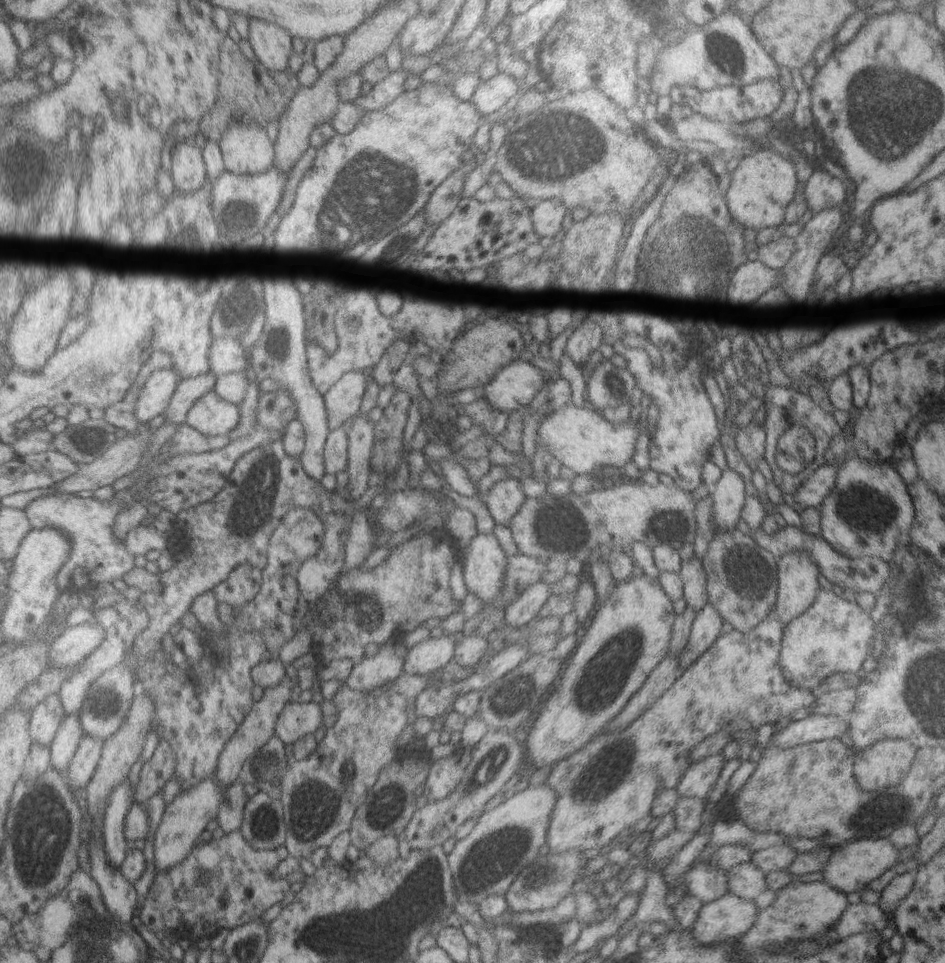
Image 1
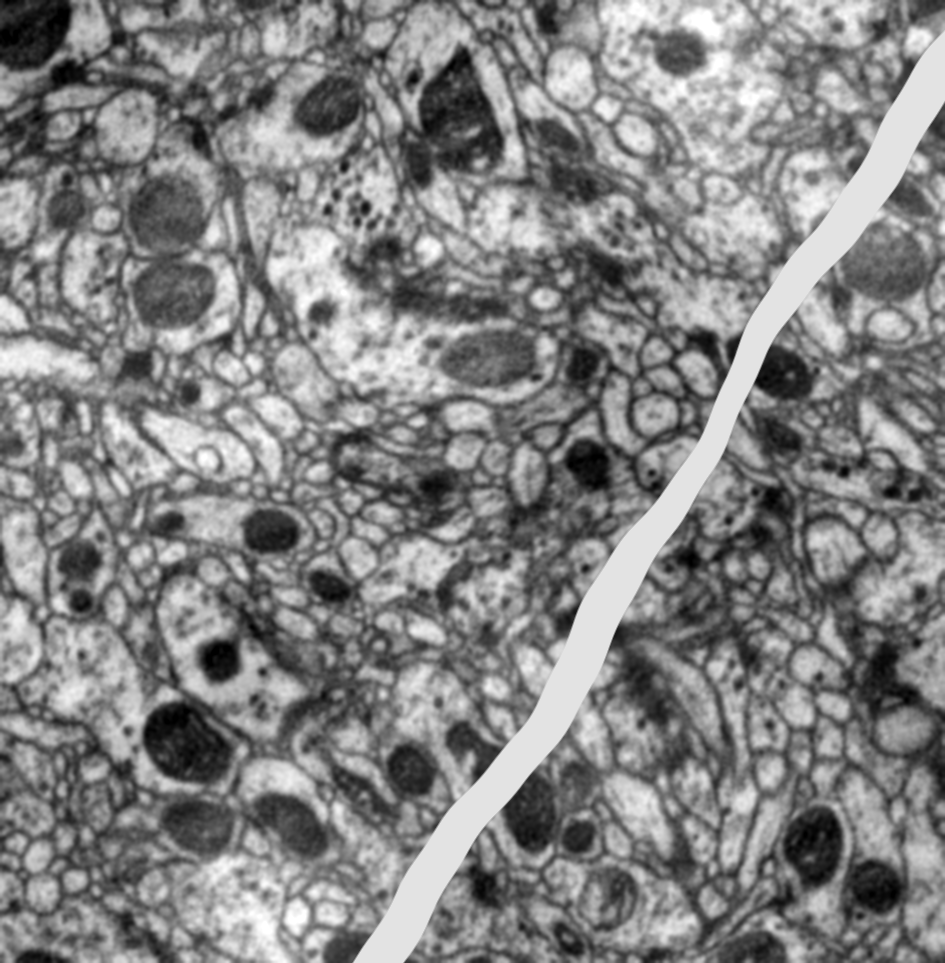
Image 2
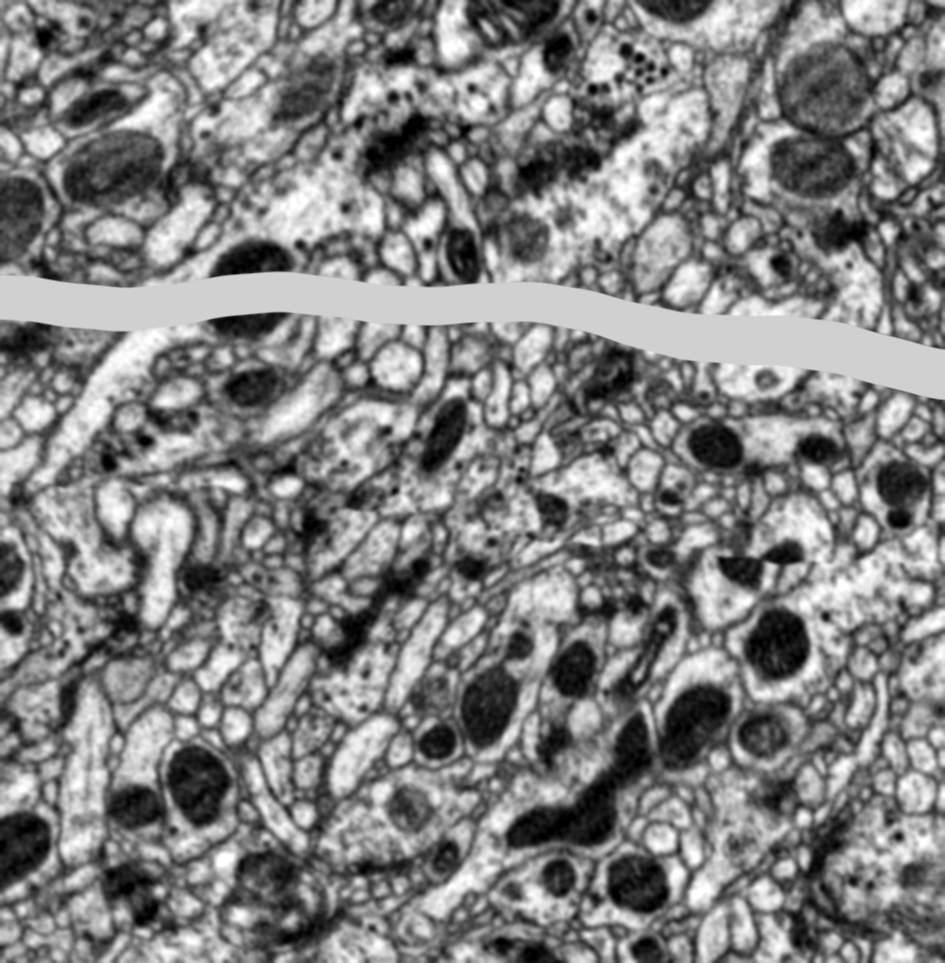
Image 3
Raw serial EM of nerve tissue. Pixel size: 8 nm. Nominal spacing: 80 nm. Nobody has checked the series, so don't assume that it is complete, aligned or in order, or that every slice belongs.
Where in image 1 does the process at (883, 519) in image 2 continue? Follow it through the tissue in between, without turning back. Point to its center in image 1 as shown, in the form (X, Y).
(11, 526)

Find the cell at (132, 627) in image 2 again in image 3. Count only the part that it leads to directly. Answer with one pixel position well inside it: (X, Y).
(845, 555)

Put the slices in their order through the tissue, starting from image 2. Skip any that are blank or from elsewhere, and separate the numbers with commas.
2, 3, 1

